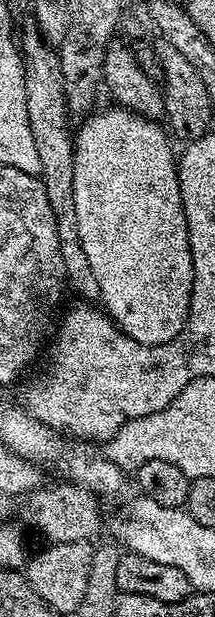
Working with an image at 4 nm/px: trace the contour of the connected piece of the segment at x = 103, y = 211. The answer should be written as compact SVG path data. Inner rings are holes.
M109 106L106 112L96 112L94 111L88 117L90 120L78 132L77 129L75 132L73 197L75 198L75 218L79 230L79 242L83 242L83 254L87 254L87 262L91 262L91 270L95 274L95 282L97 283L97 296L99 300L102 300L100 303L113 323L122 332L127 333L131 338L135 338L135 342L140 344L162 344L177 337L177 330L185 325L185 319L189 313L191 294L193 293L193 259L191 258L191 246L189 245L187 218L183 210L183 198L181 197L179 178L177 177L179 160L175 152L173 156L173 148L169 145L169 140L171 141L170 133L164 127L161 129L157 125L158 121L156 119L140 116L138 112L131 112L128 108L120 106Z

